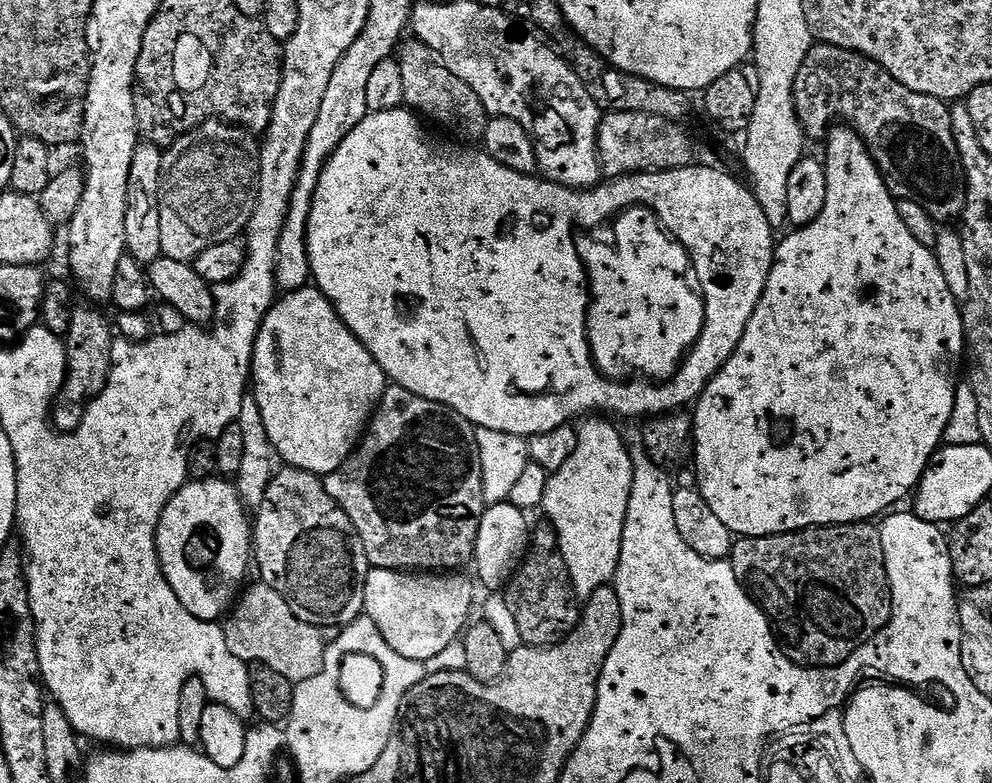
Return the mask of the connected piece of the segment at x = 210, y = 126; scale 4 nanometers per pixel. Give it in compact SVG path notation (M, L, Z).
M207 120L167 145L160 179L163 255L192 262L202 250L218 246L218 242L235 240L247 229L256 209L256 195L260 192L261 147L261 141L247 128L226 120Z

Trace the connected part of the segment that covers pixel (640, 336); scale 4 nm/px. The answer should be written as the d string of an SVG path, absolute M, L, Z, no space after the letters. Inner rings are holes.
M649 204L625 209L615 224L615 244L596 242L586 230L578 236L591 296L587 328L593 363L610 380L639 376L662 382L671 379L700 337L703 297L694 289L688 252L665 231Z

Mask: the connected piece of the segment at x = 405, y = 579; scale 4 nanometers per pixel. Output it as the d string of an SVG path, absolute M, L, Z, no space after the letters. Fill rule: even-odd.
M372 568L363 590L365 615L371 618L392 650L411 661L424 663L459 639L467 627L474 600L473 584L460 574L399 572Z

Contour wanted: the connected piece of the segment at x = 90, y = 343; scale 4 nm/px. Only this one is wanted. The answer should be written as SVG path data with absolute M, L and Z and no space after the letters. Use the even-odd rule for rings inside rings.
M77 303L72 310L70 330L66 337L68 368L64 384L51 408L51 422L57 432L74 432L82 422L84 412L102 390L108 385L112 369L112 324L91 303ZM92 307L92 308L91 308Z

